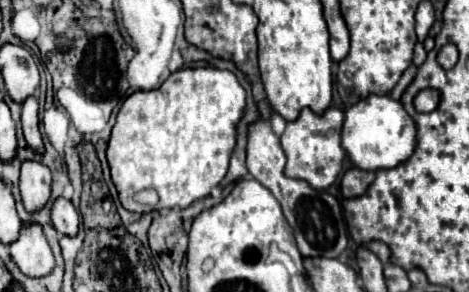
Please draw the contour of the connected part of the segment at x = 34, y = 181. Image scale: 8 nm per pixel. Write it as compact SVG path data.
M24 162L20 174L20 194L22 204L28 212L44 208L50 200L50 170L40 162Z

